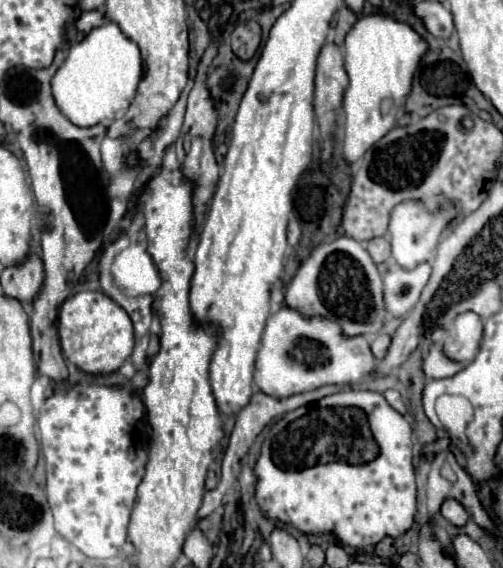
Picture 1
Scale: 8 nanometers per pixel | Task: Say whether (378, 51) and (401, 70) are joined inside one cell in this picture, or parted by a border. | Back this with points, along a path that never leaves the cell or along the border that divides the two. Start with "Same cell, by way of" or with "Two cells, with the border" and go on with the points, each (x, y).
Same cell, by way of (404, 56), (404, 66)

